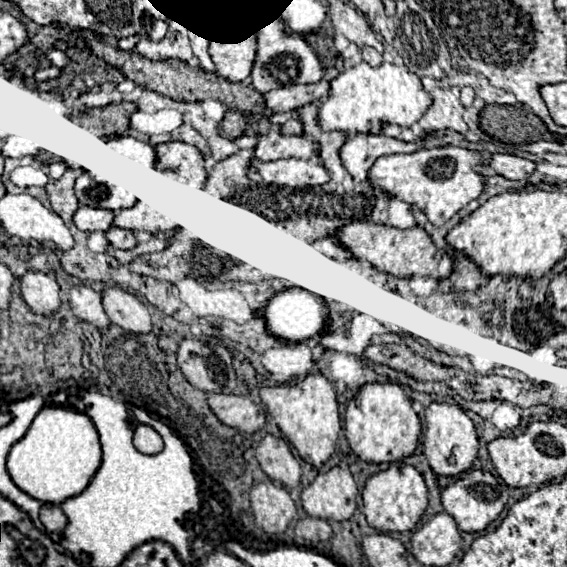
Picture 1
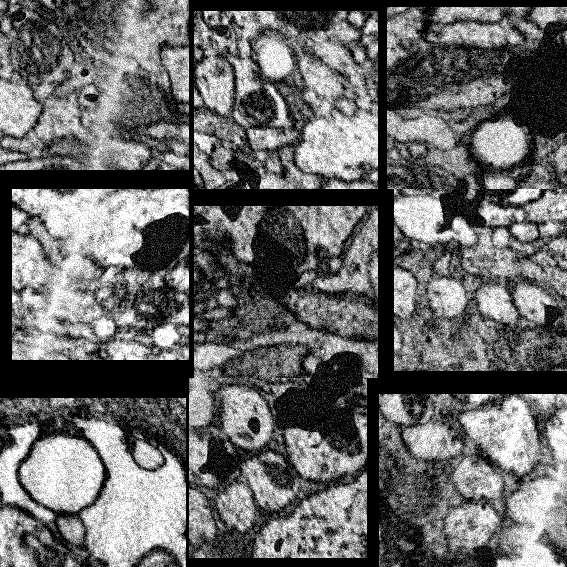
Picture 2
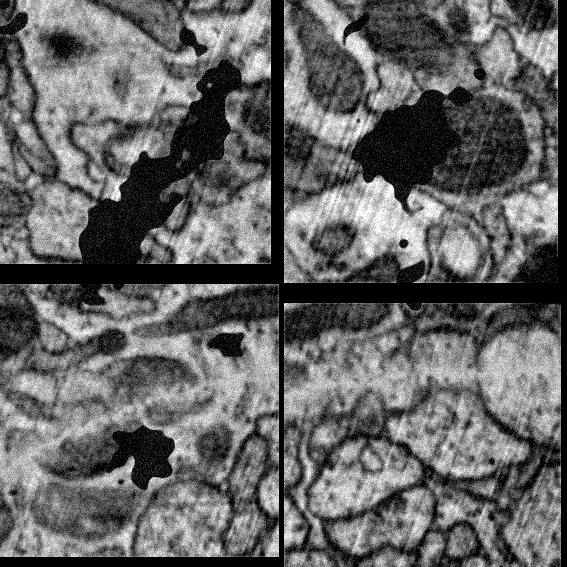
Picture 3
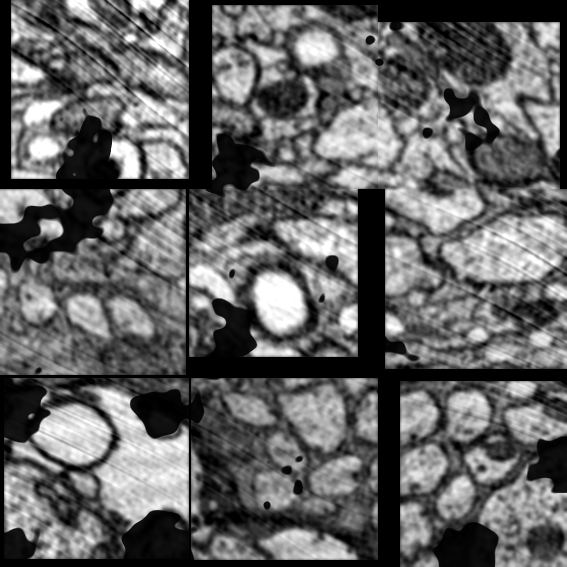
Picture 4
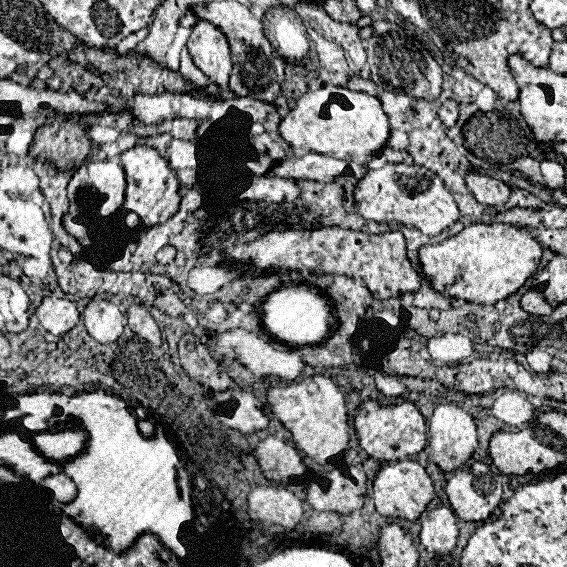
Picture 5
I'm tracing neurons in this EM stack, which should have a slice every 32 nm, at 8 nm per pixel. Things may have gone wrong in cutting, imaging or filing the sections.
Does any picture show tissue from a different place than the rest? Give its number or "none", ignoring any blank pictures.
3

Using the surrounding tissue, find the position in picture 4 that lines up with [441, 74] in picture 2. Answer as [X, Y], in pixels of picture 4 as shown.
[210, 211]

